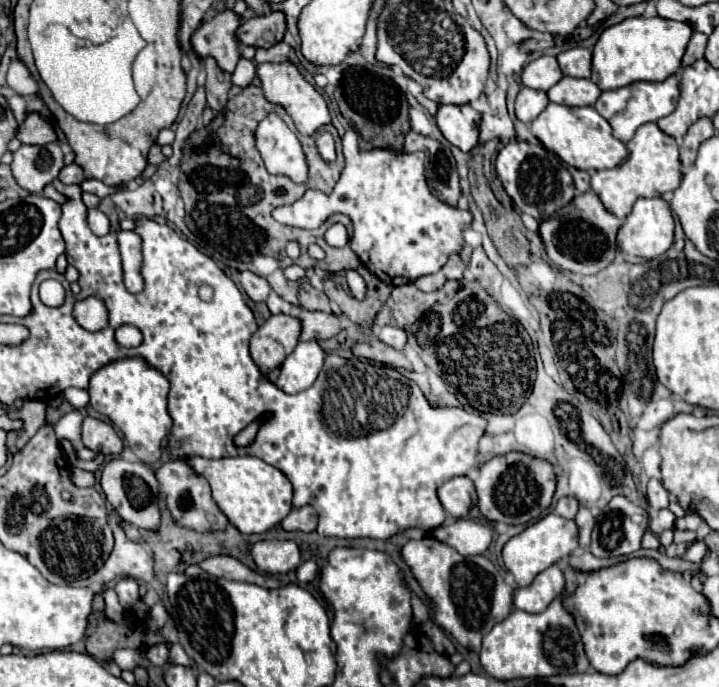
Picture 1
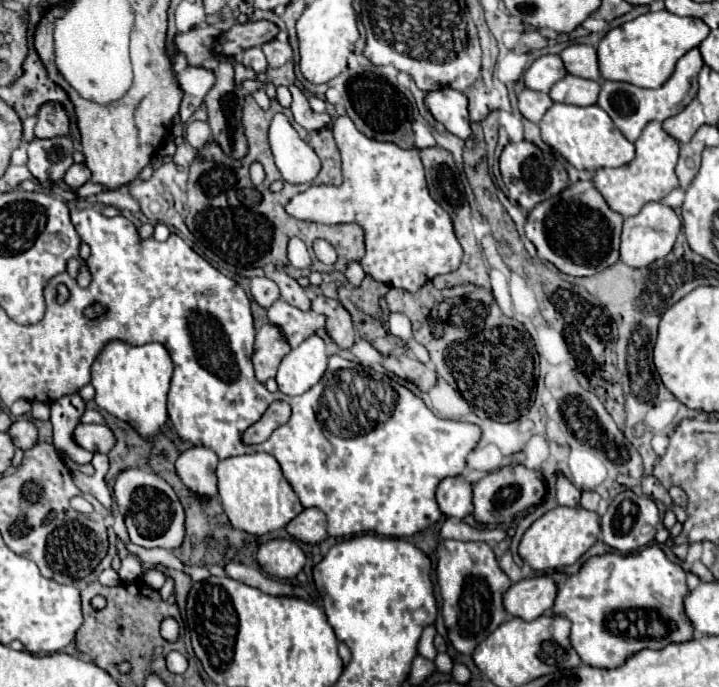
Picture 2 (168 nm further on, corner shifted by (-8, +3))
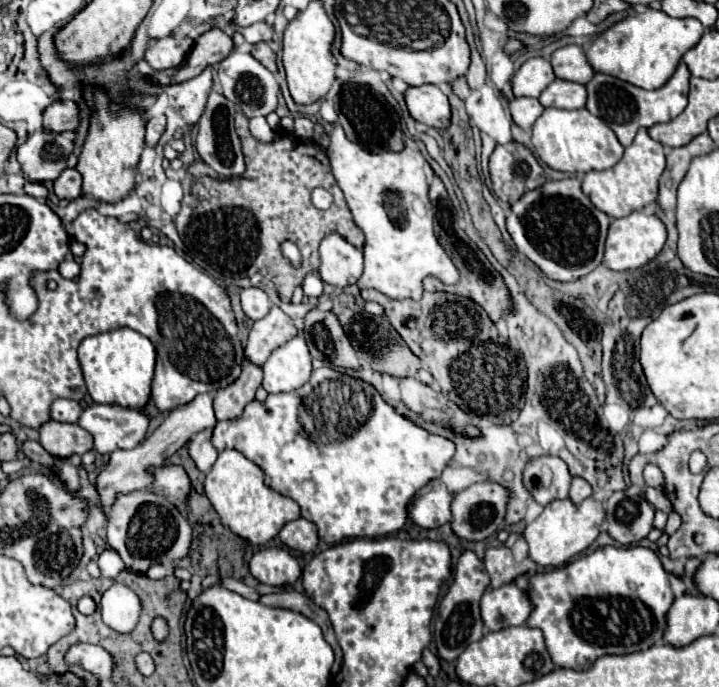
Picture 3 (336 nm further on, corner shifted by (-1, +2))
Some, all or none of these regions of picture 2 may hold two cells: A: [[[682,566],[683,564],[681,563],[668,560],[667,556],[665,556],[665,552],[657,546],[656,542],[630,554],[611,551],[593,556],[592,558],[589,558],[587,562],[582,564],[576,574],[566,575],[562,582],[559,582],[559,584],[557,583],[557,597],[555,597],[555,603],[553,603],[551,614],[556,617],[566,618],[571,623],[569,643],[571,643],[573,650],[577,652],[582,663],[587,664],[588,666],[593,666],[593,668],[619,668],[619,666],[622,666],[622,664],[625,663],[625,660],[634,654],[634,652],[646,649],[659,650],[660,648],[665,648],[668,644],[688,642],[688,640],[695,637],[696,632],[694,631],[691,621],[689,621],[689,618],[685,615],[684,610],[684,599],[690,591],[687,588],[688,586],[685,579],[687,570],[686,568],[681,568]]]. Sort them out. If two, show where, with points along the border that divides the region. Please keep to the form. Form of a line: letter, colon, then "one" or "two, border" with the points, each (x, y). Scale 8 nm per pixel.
A: one

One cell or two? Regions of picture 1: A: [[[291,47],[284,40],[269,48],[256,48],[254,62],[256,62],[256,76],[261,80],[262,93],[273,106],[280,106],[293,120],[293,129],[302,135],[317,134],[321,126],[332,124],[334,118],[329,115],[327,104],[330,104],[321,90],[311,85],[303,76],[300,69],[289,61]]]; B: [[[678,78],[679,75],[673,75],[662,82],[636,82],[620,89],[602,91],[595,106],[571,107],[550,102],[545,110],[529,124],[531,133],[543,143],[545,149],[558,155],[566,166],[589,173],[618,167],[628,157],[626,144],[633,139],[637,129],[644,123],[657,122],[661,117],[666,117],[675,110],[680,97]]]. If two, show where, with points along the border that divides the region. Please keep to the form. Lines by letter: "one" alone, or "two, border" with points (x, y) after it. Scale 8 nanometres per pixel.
A: two, border (287, 61), (265, 61), (256, 64)
B: two, border (594, 106), (611, 127), (612, 133), (626, 143)

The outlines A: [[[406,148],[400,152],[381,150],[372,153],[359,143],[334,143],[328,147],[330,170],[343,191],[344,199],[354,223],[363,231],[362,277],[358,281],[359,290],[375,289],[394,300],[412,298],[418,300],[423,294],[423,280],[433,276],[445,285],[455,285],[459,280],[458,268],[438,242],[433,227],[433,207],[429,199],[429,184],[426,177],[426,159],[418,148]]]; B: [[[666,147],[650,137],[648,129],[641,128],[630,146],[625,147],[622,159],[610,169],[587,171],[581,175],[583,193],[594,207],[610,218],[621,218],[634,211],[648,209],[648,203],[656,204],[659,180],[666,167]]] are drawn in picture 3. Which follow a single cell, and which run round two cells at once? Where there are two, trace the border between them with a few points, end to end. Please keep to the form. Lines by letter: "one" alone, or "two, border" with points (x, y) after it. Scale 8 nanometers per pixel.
A: one
B: one

